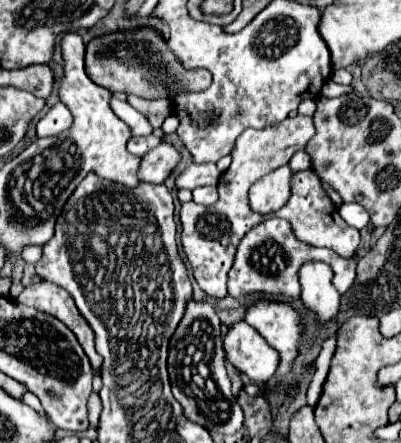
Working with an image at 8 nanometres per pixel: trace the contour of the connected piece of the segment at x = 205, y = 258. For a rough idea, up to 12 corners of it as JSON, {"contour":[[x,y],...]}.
{"contour":[[310,117],[244,129],[210,207],[182,203],[182,249],[210,297],[266,221],[250,185],[314,135]]}

